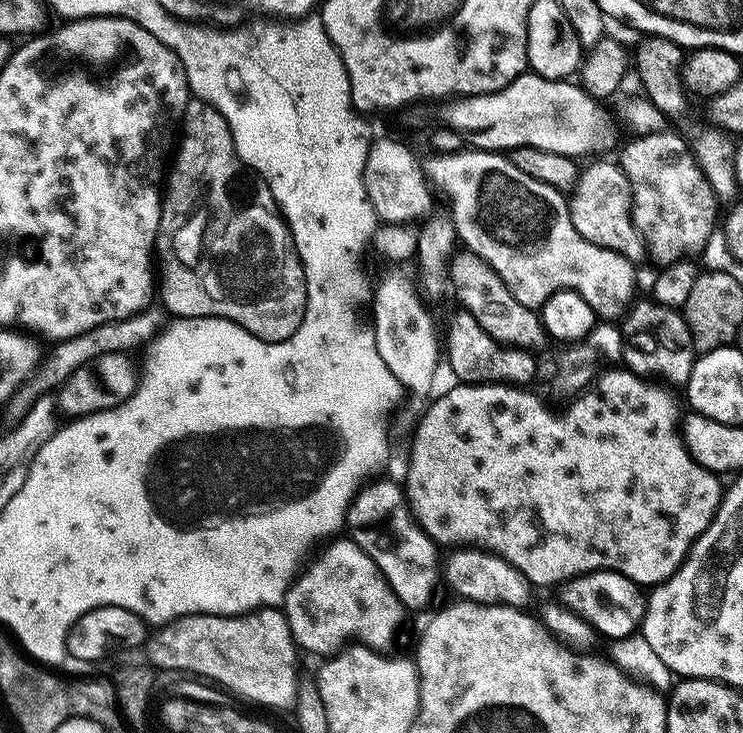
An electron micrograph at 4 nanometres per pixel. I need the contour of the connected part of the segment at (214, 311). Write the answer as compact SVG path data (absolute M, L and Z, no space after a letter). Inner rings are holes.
M189 99L182 121L182 135L162 192L155 255L159 259L161 256L168 268L158 272L158 300L169 313L173 312L173 317L226 318L254 334L257 341L277 344L298 330L306 310L310 281L284 217L279 211L272 209L271 212L264 204L255 204L244 193L240 172L240 156L236 153L236 143L226 118L205 100Z

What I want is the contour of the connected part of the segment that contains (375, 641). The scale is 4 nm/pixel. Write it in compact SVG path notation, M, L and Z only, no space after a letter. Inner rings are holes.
M333 539L329 543L333 544L297 575L284 595L282 611L288 619L292 639L303 651L305 648L317 652L320 658L331 658L353 642L366 648L388 650L404 624L405 604L370 554L363 552L355 539L340 539Z

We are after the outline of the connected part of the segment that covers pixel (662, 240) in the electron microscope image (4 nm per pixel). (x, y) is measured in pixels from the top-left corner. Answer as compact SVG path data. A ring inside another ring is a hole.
M671 130L637 136L629 141L629 144L621 150L618 163L632 187L632 221L644 239L647 255L650 260L652 256L656 266L677 264L679 260L696 258L696 255L707 246L712 231L715 228L717 231L718 197L694 158L689 141L685 137L683 140L678 133Z

